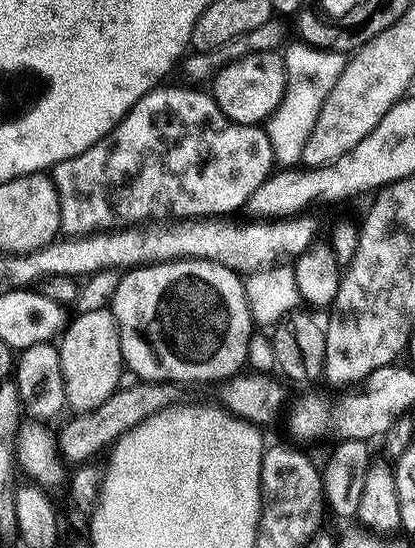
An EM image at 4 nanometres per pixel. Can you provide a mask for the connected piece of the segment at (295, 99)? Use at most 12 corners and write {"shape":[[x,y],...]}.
{"shape":[[303,44],[283,51],[284,95],[266,119],[272,157],[300,162],[346,61]]}

